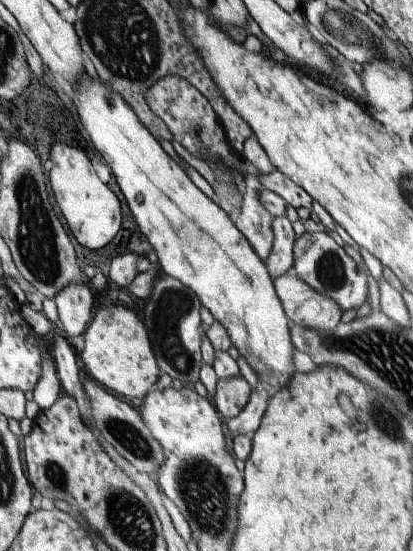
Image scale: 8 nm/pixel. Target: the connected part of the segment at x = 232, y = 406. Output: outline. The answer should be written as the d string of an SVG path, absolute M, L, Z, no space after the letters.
M242 376L228 380L218 380L214 398L215 407L223 418L233 419L249 403L252 389Z

